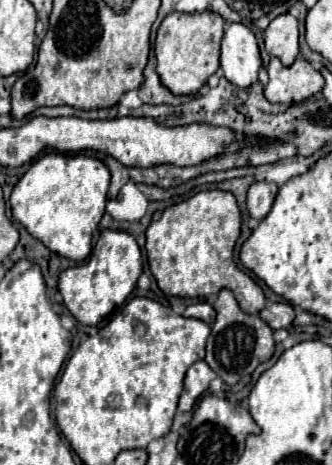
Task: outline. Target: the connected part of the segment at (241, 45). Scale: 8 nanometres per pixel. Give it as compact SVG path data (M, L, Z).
M227 22L221 40L221 68L225 78L239 88L255 84L261 54L255 34L241 22Z

